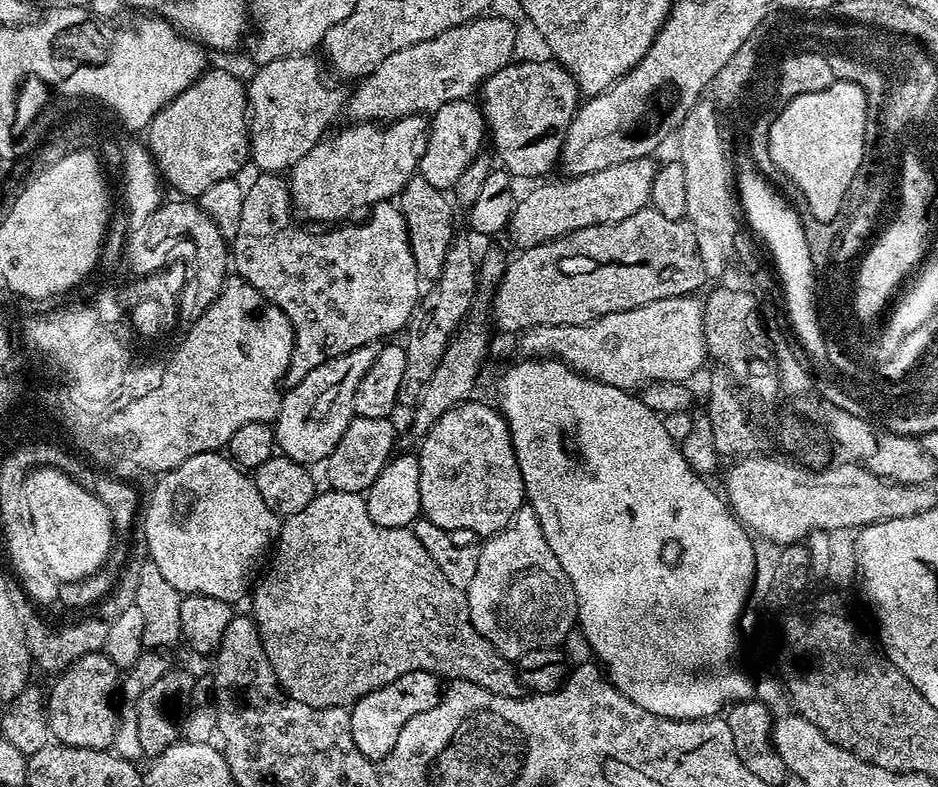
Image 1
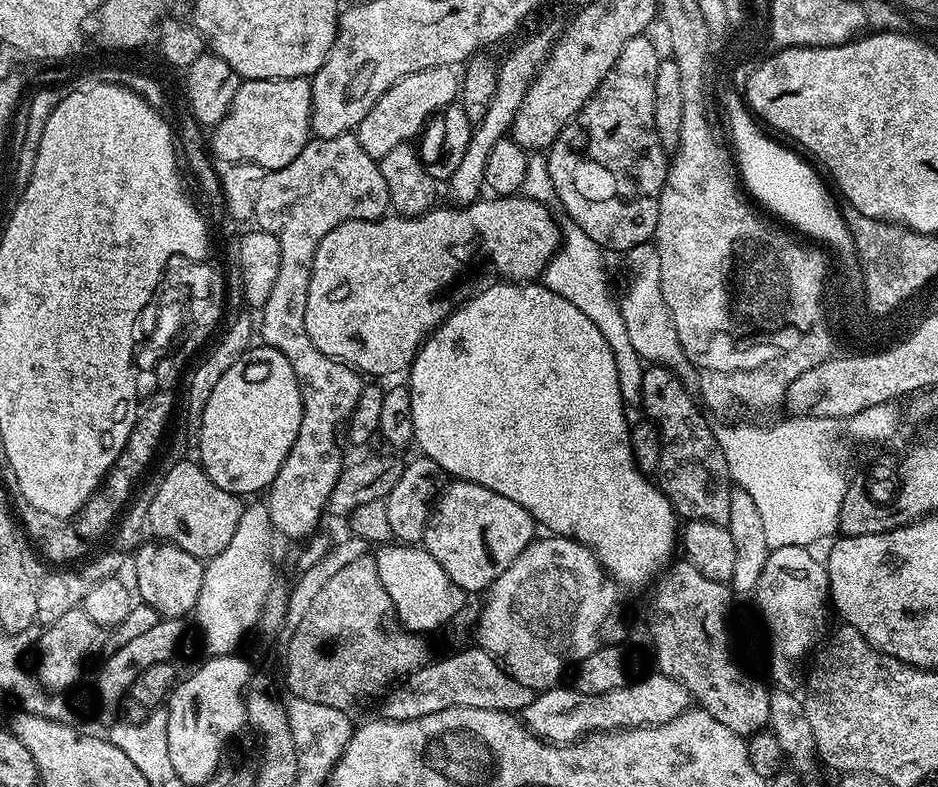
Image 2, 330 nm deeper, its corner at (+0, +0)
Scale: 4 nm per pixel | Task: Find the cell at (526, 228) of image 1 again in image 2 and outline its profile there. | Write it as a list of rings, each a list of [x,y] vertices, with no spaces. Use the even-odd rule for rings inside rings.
[[[493,195],[463,206],[433,207],[421,216],[385,214],[379,220],[351,220],[315,241],[308,273],[306,334],[322,354],[355,368],[368,378],[392,376],[412,367],[412,359],[432,329],[454,307],[451,284],[460,271],[489,268],[508,282],[536,282],[561,244],[562,228],[547,203],[530,197]]]

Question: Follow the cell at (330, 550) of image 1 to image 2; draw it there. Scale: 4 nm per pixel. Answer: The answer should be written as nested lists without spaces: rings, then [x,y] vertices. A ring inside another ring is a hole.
[[[367,554],[343,567],[327,582],[299,623],[286,659],[287,691],[322,706],[351,709],[355,700],[372,696],[375,692],[383,693],[401,678],[429,663],[428,644],[424,640],[427,639],[423,635],[409,631],[396,617],[394,602],[390,602],[390,594],[386,594],[386,586],[382,586],[382,578],[378,578],[375,559]]]

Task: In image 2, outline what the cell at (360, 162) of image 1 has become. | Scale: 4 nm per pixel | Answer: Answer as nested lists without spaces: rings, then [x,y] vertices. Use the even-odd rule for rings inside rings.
[[[451,67],[446,68],[427,68],[418,70],[406,78],[402,78],[362,118],[362,122],[354,130],[357,142],[366,150],[366,154],[374,157],[382,157],[390,154],[394,146],[415,141],[416,135],[424,128],[424,123],[428,120],[431,112],[439,113],[441,110],[453,103],[458,96],[458,76]]]

